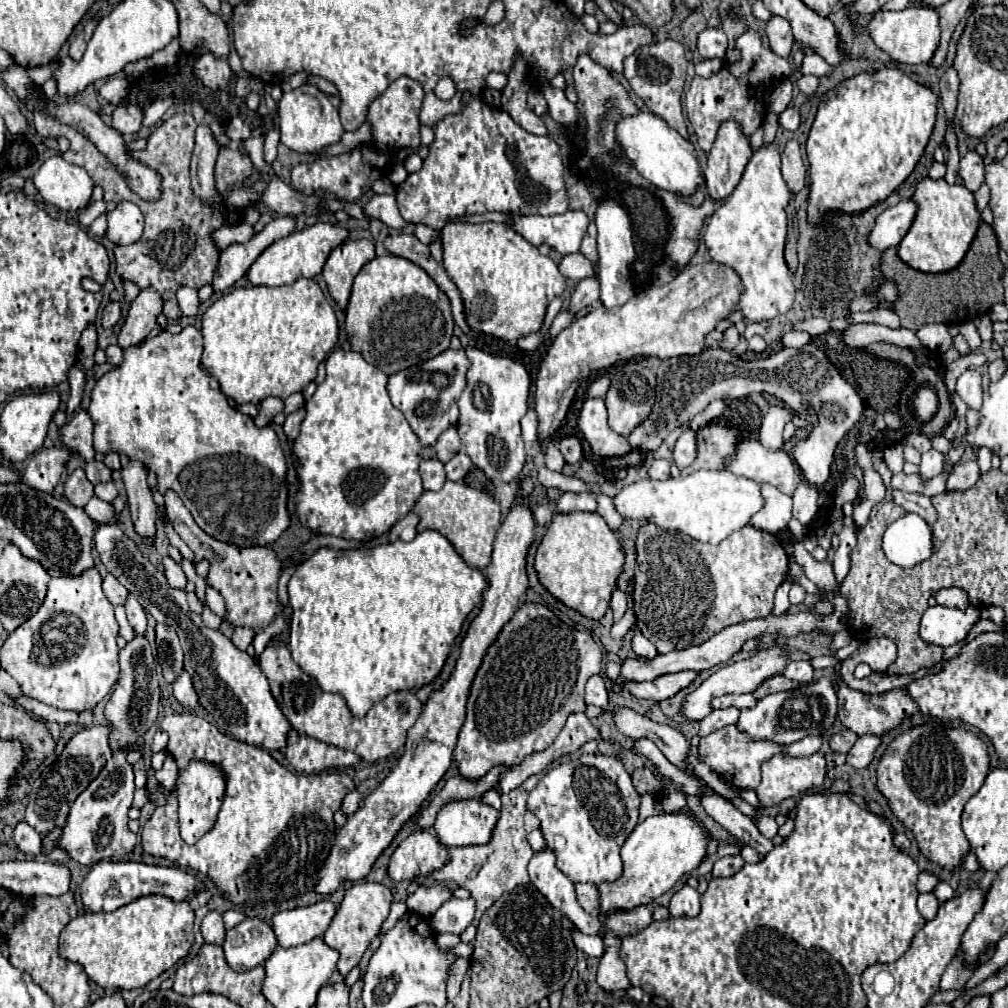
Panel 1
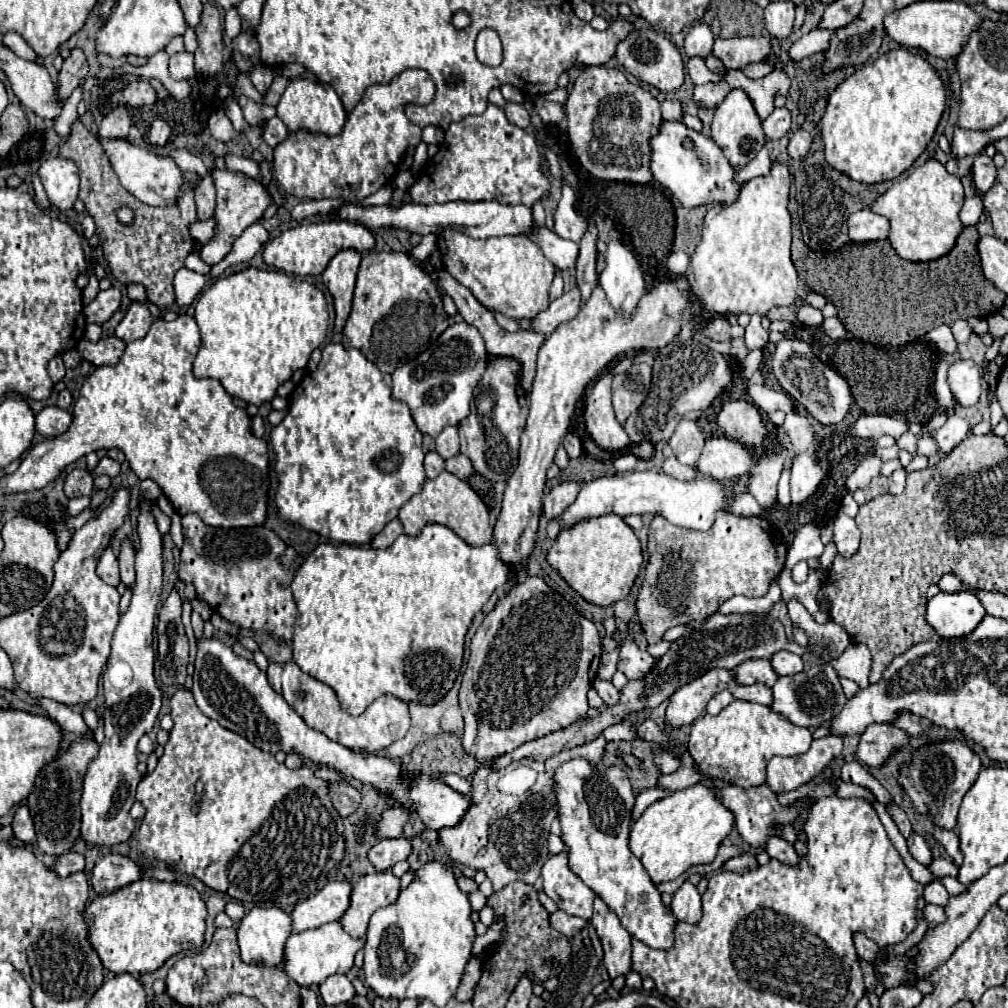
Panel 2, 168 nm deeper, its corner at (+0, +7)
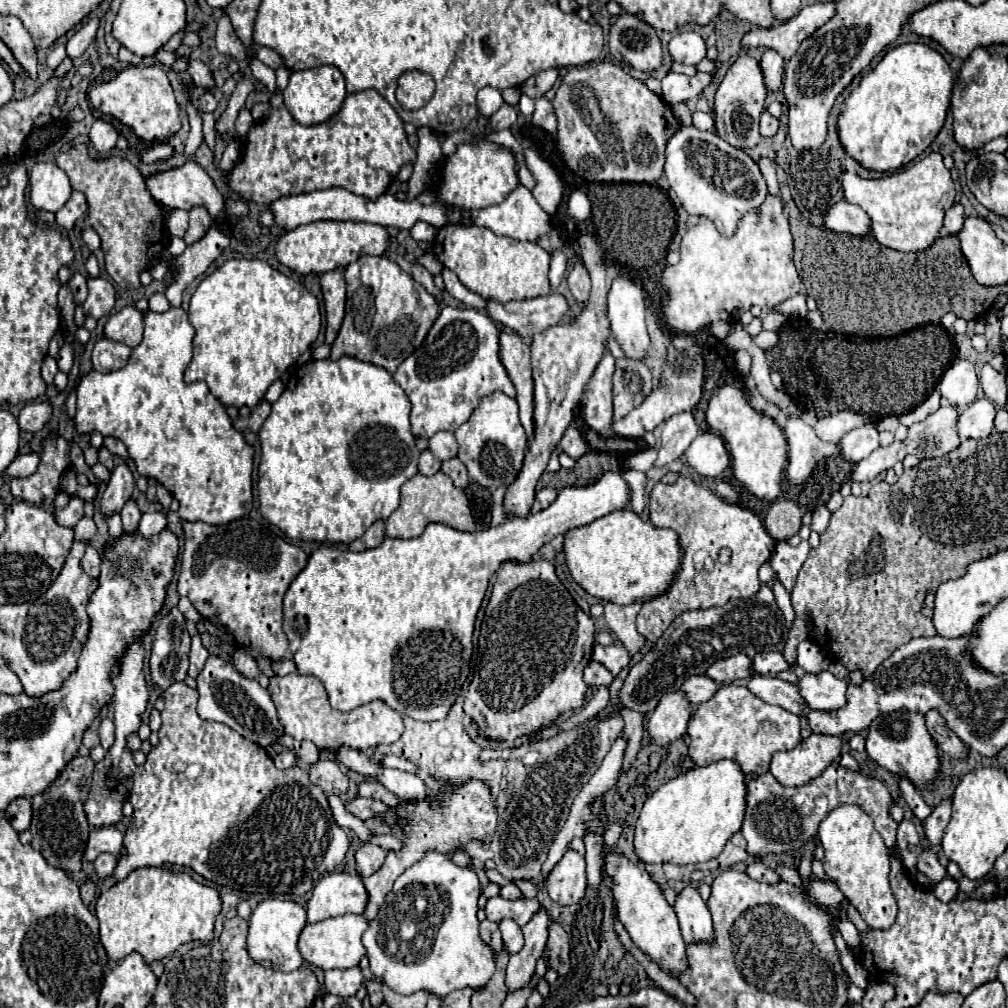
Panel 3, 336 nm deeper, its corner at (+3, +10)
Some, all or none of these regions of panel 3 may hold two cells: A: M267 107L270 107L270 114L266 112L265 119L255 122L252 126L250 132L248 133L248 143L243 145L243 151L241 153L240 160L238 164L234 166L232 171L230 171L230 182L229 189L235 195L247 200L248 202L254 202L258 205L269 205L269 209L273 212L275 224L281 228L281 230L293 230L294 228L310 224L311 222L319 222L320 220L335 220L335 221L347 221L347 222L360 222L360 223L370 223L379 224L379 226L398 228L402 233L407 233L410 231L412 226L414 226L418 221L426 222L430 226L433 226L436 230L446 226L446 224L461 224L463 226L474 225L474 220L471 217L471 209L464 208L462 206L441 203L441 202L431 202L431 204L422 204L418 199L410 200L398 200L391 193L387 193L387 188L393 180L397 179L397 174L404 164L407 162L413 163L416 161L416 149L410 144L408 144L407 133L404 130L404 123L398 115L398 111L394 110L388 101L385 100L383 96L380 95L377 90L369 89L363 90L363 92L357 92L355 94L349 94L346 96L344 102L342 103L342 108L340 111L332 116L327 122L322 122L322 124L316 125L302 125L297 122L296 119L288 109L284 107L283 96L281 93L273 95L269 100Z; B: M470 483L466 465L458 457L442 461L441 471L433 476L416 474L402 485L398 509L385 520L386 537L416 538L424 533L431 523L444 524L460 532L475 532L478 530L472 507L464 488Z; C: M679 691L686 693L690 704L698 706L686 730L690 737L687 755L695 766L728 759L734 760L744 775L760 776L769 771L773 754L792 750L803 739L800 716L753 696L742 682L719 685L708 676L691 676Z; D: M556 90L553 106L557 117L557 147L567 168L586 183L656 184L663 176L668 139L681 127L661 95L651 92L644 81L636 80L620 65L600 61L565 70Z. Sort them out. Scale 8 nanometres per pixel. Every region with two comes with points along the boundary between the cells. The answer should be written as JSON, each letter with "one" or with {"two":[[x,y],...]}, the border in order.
{"A":{"two":[[385,192],[372,199],[344,187],[332,186],[284,195],[274,199],[269,205]]},"B":{"two":[[441,471],[458,487],[463,489]]},"C":{"two":[[719,685],[710,699],[697,705]]},"D":"one"}

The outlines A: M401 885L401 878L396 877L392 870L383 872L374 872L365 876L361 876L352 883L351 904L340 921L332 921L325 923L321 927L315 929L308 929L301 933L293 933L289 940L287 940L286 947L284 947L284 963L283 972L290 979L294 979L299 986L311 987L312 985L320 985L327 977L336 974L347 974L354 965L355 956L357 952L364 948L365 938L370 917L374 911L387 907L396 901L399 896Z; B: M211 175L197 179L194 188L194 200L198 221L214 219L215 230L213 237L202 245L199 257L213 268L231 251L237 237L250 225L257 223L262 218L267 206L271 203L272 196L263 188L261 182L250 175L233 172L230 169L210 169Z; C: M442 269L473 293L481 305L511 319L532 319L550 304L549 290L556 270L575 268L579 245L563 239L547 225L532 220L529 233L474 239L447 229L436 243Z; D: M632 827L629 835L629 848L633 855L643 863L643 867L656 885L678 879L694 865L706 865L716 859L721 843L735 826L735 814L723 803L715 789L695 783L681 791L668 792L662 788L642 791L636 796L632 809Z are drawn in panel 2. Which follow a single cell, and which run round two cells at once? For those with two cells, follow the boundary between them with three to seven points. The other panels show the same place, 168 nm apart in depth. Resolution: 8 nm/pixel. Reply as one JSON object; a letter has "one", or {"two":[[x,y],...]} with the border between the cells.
{"A":{"two":[[340,921],[341,926],[349,934],[354,937],[363,937]]},"B":{"two":[[209,175],[215,190],[213,217]]},"C":{"two":[[526,233],[541,251],[556,269]]},"D":{"two":[[668,794],[655,800],[633,823]]}}

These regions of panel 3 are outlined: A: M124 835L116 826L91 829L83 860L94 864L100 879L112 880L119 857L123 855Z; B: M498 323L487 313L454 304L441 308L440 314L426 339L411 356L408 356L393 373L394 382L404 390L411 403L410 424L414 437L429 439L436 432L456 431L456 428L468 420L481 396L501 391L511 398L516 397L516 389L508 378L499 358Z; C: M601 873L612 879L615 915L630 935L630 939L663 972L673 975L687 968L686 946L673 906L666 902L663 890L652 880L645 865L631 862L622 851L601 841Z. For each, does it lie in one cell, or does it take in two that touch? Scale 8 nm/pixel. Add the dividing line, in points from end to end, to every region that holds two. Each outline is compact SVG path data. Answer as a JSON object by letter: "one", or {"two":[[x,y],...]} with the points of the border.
{"A":{"two":[[118,857],[108,852],[102,852],[93,862]]},"B":"one","C":"one"}

